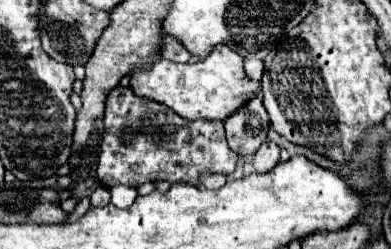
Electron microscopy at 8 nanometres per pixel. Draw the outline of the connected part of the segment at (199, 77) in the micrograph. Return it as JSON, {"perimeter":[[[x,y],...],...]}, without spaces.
{"perimeter":[[[218,44],[198,62],[176,64],[156,58],[150,68],[134,68],[130,74],[130,88],[136,96],[162,102],[186,120],[226,120],[248,96],[260,92],[260,82],[246,78],[244,58],[238,52],[230,50],[226,44]]]}

